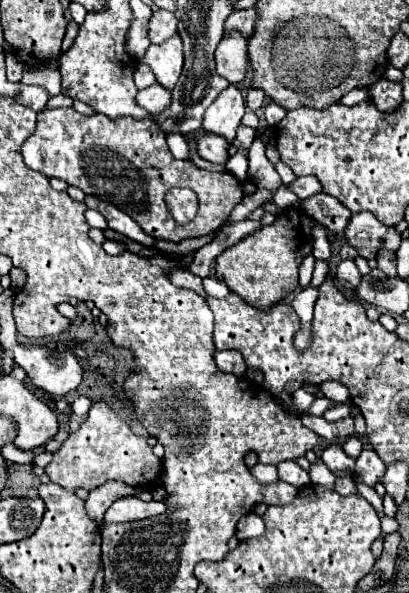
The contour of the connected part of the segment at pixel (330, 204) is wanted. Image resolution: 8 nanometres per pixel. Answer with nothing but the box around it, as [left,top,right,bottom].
[301,193,353,233]

